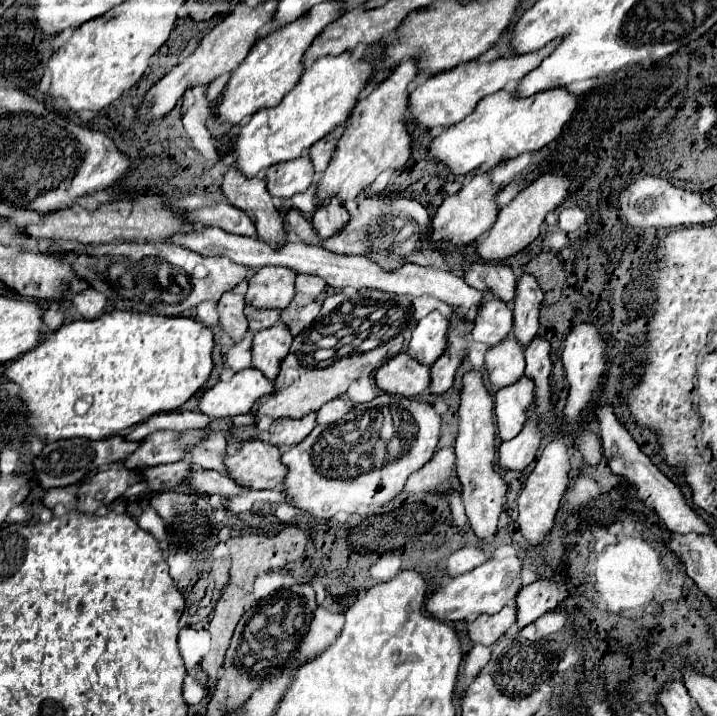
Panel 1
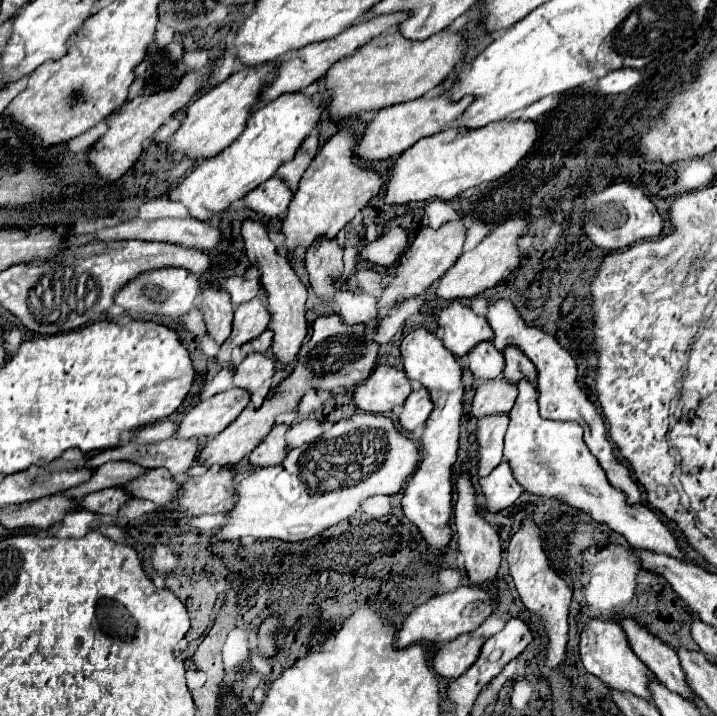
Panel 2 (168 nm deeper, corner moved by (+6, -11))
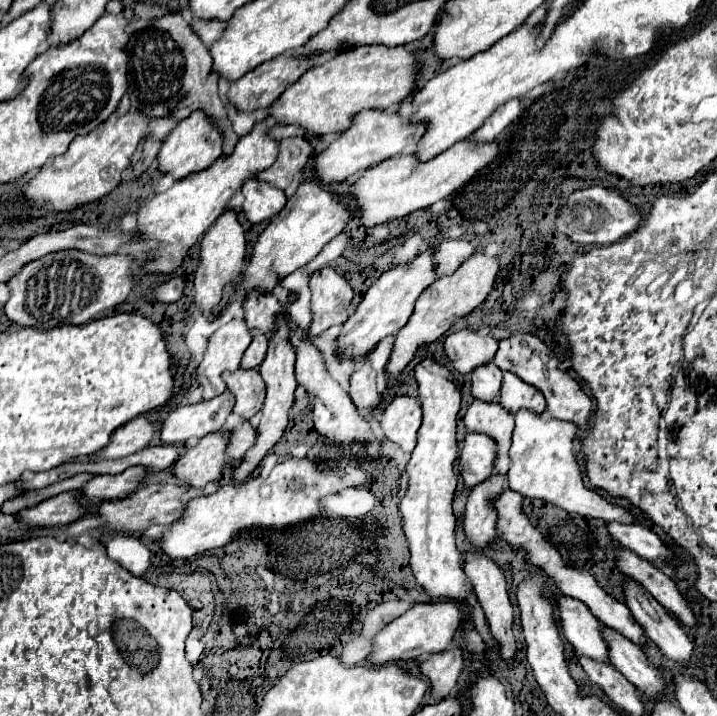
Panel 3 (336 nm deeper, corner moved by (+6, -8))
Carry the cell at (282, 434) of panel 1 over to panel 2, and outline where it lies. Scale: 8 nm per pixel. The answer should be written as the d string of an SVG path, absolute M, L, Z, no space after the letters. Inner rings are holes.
M277 424L271 434L249 454L249 462L255 466L277 466L285 460L287 456L287 442L285 434L291 426L289 424Z

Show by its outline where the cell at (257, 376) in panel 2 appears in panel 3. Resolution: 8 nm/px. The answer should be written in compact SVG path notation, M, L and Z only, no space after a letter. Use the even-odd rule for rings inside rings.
M237 369L233 373L223 373L227 389L235 395L233 413L243 419L251 419L265 401L265 383L255 369Z

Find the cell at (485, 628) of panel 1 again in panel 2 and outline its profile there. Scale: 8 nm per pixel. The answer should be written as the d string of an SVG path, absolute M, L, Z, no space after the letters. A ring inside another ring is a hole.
M461 634L455 640L445 642L433 660L435 672L443 678L459 678L481 654L483 642L481 636L473 634Z

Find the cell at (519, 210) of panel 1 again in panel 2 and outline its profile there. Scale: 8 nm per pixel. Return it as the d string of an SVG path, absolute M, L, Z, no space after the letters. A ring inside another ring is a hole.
M513 218L513 220L505 220L505 224L499 224L477 248L463 252L463 256L455 262L455 266L447 270L447 274L439 280L437 296L445 300L467 298L503 282L521 262L521 250L517 242L527 232L527 228L529 228L527 218Z

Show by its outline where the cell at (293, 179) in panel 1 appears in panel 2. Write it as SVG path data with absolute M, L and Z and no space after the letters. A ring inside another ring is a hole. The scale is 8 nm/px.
M273 176L265 184L257 186L253 192L249 192L245 196L245 202L257 214L275 218L275 216L285 216L285 212L291 204L291 198L293 198L293 192L289 192L289 188L285 188L285 180L277 180L277 176Z

